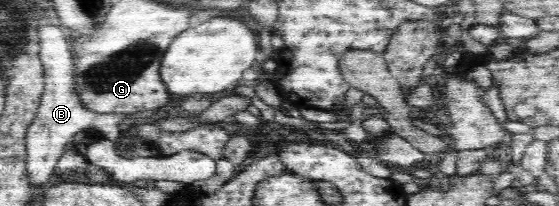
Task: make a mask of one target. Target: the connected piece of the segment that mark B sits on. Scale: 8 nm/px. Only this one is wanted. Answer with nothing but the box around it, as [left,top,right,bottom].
[25,21,126,188]

